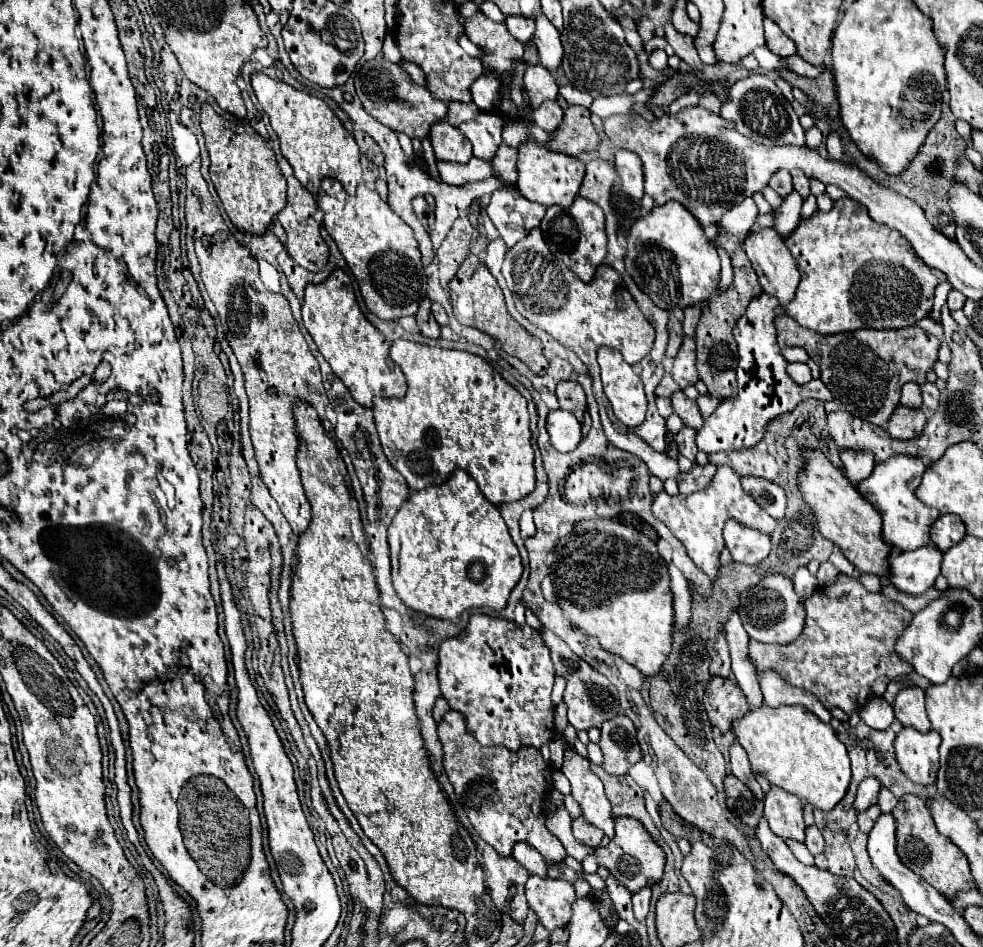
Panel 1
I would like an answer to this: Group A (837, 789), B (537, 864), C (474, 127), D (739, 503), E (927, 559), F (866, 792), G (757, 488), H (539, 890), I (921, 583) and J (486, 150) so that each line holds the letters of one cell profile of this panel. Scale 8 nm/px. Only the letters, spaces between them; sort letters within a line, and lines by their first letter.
A
B
C J
D
E I
F
G
H

